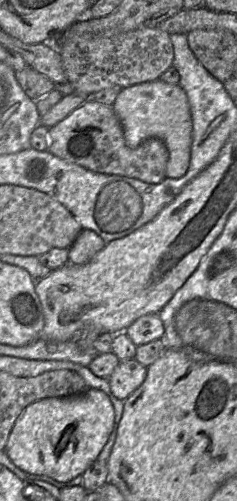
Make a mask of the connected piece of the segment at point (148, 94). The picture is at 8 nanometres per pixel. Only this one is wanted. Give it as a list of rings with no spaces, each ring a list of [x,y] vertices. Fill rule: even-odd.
[[[157,79],[122,88],[112,107],[121,122],[128,147],[136,148],[148,138],[159,138],[169,152],[166,177],[180,178],[186,173],[192,145],[192,118],[186,92],[179,84]]]

